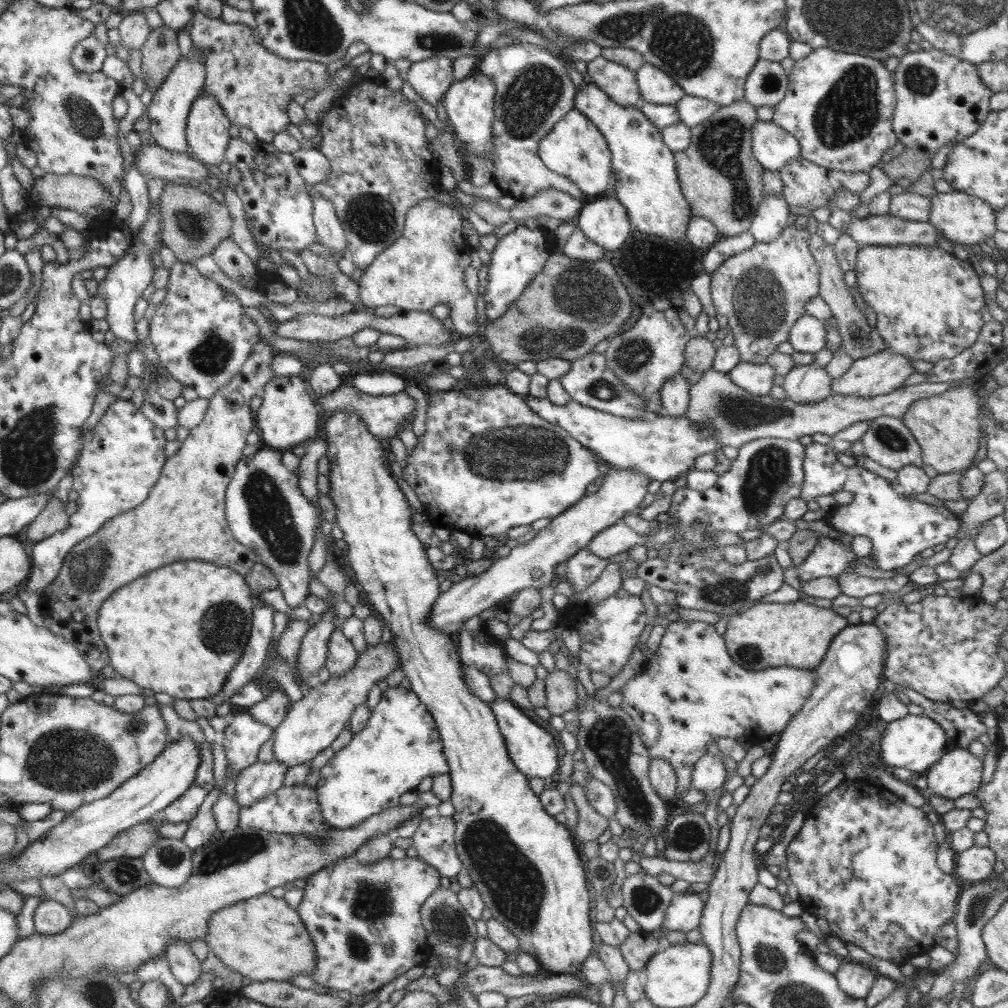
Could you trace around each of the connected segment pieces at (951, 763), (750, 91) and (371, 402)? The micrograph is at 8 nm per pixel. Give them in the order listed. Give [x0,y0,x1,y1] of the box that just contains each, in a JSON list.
[[923,749,983,800],[744,58,788,106],[315,381,416,443]]

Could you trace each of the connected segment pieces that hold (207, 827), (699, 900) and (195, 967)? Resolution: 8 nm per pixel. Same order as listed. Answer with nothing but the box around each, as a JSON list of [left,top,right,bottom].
[[181,787,220,852],[661,891,704,933],[164,938,202,988]]

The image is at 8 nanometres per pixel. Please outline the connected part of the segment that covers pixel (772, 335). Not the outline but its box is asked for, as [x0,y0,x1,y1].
[710,222,819,364]

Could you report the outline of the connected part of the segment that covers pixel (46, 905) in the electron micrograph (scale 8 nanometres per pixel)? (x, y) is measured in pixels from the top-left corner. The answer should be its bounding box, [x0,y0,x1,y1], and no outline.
[33,899,72,934]

